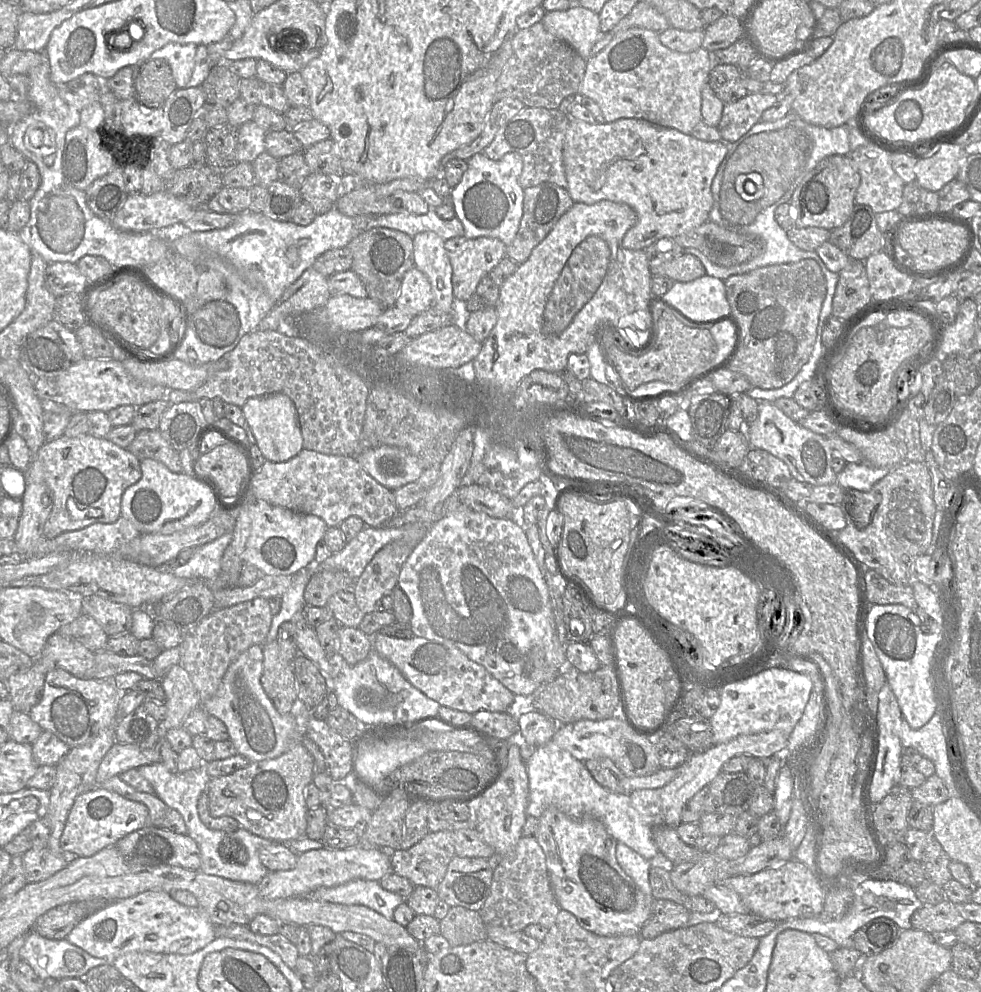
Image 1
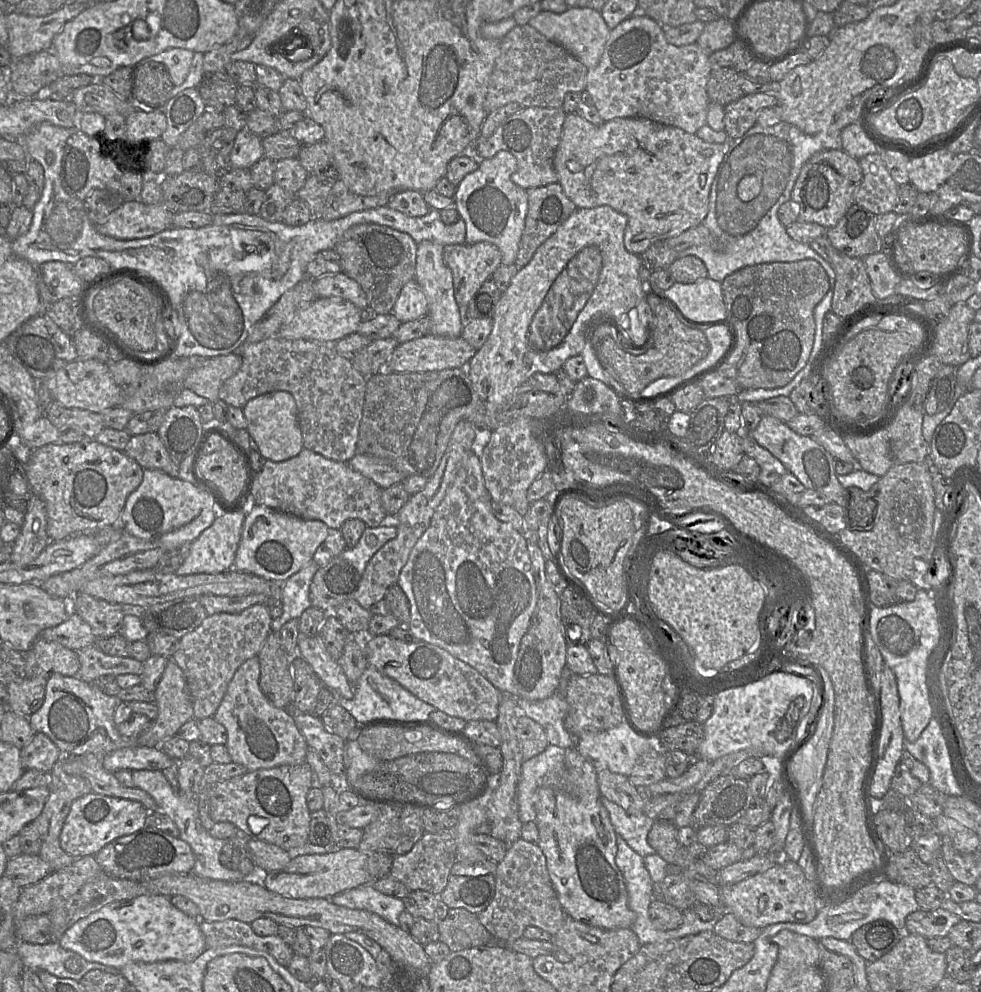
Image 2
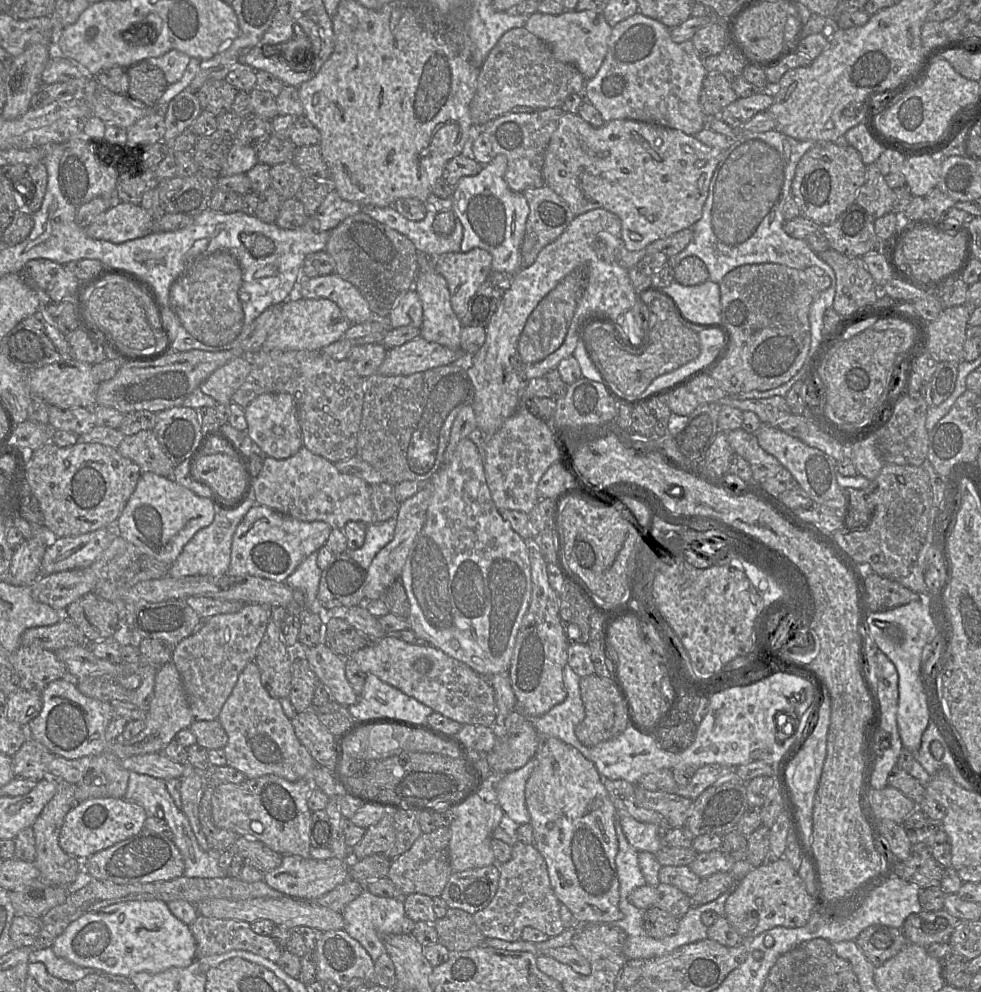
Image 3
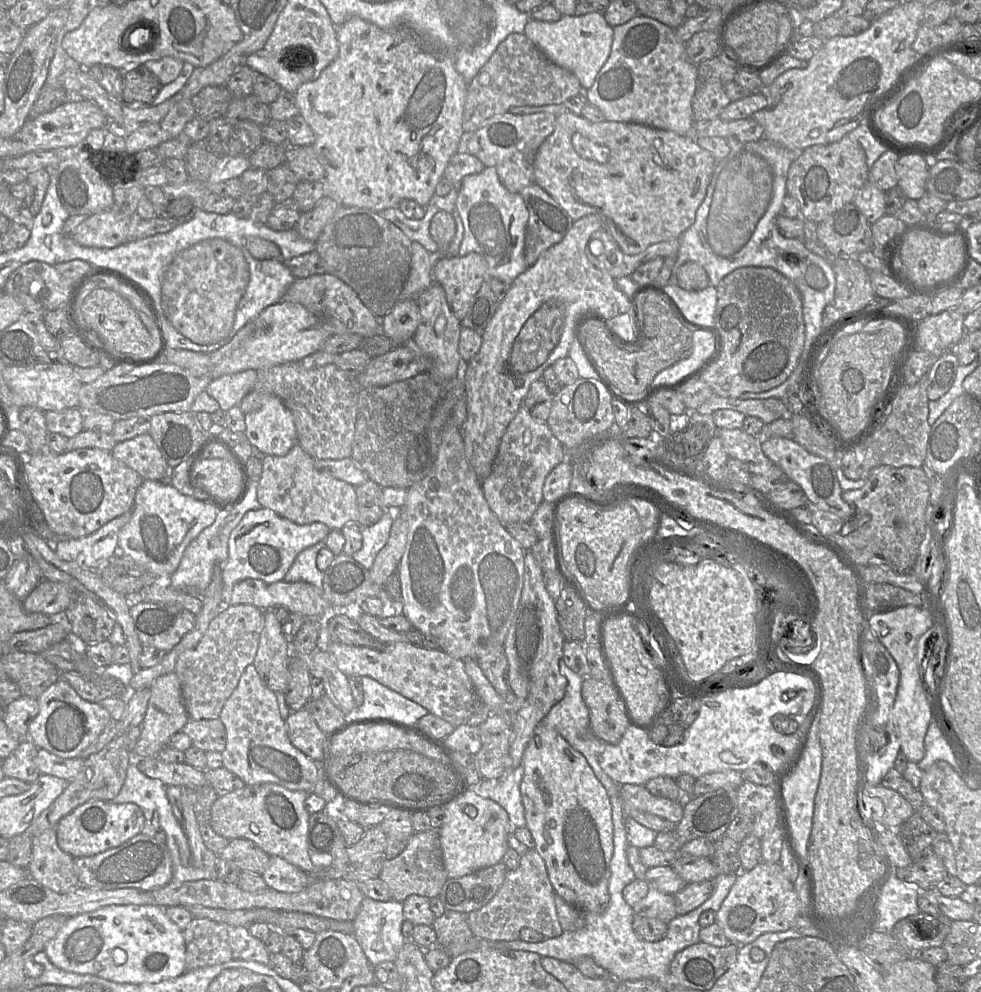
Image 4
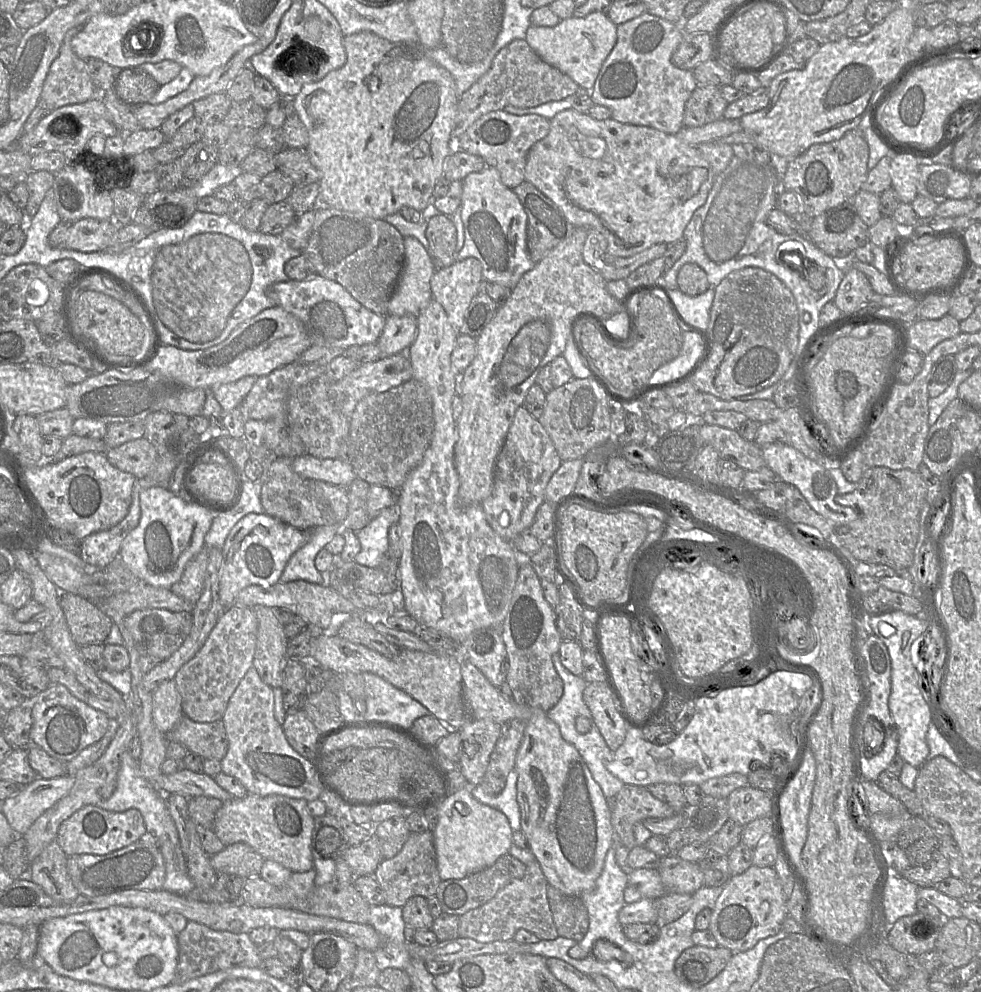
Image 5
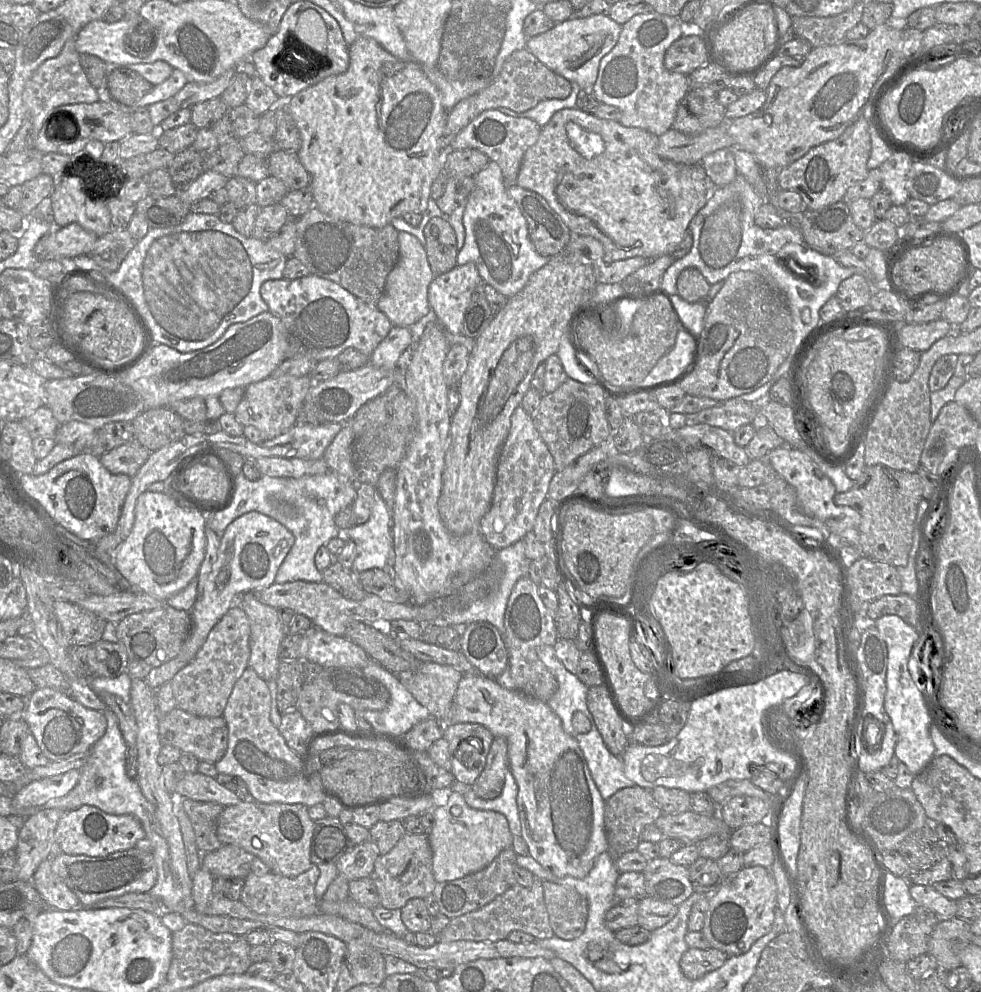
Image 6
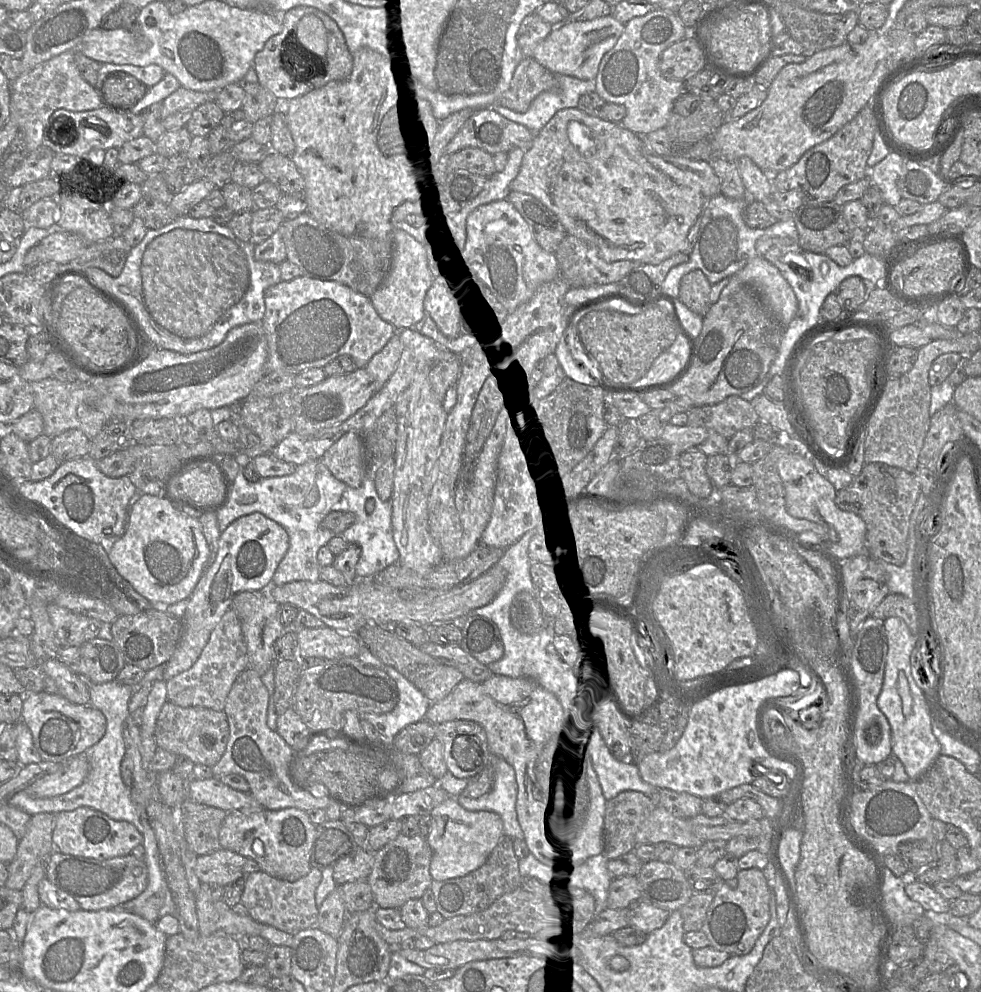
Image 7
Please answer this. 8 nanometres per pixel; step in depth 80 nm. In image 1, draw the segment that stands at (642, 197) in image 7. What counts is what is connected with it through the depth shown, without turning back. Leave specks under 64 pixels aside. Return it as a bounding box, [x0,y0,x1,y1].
[563,117,732,250]

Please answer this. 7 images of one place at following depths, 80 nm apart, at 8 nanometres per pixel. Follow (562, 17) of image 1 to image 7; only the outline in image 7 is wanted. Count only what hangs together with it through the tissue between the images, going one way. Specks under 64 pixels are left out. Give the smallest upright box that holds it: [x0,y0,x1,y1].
[532,14,625,80]

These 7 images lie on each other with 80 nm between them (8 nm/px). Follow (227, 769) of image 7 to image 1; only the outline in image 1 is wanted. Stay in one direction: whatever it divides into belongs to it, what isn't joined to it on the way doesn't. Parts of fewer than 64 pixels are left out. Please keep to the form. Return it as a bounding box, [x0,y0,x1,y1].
[201,645,305,762]

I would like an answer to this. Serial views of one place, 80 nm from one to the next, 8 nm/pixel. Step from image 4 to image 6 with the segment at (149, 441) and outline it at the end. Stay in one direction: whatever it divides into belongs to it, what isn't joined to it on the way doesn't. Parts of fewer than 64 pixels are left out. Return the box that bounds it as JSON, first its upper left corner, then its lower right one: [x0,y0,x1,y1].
[99,439,151,477]

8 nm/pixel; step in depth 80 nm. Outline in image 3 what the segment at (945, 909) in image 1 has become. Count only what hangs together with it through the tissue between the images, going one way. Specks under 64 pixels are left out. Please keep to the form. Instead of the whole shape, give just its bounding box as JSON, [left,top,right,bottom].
[901,909,958,947]

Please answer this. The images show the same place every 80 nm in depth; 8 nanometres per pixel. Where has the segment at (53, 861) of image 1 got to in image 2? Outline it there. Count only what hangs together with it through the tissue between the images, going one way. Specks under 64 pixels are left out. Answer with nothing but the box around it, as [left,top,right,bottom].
[4,854,53,888]

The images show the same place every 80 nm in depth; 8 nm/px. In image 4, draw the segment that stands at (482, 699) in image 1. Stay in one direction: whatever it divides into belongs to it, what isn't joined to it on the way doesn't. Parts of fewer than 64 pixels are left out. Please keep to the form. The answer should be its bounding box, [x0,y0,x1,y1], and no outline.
[319,640,491,727]

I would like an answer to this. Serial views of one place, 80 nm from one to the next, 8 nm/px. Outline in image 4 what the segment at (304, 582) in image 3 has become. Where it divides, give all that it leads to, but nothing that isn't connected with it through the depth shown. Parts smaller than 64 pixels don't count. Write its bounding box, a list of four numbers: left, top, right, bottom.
[283,540,325,590]

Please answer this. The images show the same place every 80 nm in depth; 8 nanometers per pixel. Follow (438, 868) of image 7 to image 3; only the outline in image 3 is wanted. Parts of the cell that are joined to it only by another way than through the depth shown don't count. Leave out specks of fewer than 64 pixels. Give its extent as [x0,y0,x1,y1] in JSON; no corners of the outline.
[449,791,505,872]

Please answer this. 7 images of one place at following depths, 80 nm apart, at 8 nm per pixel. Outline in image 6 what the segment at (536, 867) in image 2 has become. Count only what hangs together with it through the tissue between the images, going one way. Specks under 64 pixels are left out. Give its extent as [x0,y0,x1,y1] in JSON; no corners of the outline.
[437,875,554,942]

